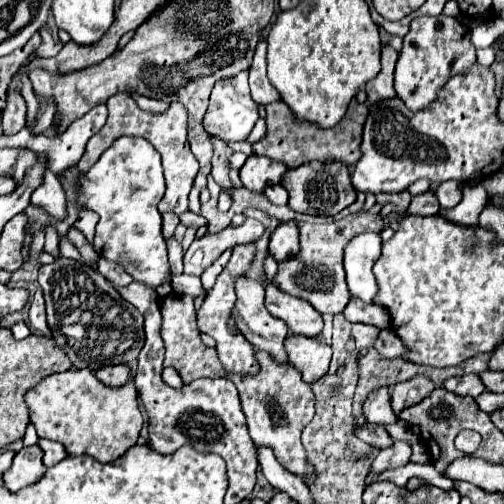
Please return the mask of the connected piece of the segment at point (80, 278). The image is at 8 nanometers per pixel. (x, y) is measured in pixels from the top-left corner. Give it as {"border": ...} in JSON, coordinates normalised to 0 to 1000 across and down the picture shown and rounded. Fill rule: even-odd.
{"border":[[[115,512],[95,528],[83,528],[75,540],[75,563],[87,575],[87,595],[91,595],[91,623],[95,623],[95,647],[103,655],[103,671],[111,687],[139,710],[143,726],[151,730],[171,730],[171,734],[198,734],[206,726],[226,726],[226,722],[254,722],[274,710],[282,687],[286,687],[286,631],[282,623],[250,599],[238,579],[190,536],[179,528],[151,520],[151,516],[131,516]]]}

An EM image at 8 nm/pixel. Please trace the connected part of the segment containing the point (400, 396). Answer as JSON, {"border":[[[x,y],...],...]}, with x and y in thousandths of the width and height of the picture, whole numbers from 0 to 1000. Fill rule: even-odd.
{"border":[[[821,746],[806,758],[794,758],[778,770],[778,813],[786,817],[786,825],[794,825],[802,810],[837,798],[857,774],[861,762],[845,746]]]}

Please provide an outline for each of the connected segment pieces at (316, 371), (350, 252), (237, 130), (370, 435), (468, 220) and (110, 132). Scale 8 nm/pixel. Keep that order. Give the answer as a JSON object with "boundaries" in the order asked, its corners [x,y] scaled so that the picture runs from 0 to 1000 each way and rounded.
{"boundaries":[[[[571,663],[563,687],[579,726],[599,738],[603,758],[619,762],[647,742],[659,710],[659,690],[651,683],[639,683],[627,671]]],[[[714,464],[694,476],[683,496],[683,536],[694,583],[718,599],[742,599],[750,583],[750,560],[738,544],[738,528],[754,512],[758,472],[754,464]]],[[[480,143],[464,155],[433,159],[429,163],[429,194],[413,206],[413,222],[405,230],[405,254],[429,274],[440,274],[448,282],[480,282],[496,270],[504,246],[512,238],[512,206],[496,194],[492,175],[492,143]]],[[[714,845],[710,869],[718,869],[726,881],[742,889],[774,889],[782,881],[762,845]]],[[[956,365],[948,369],[921,369],[921,393],[901,413],[873,413],[869,429],[885,433],[889,440],[913,444],[913,448],[948,448],[948,429],[960,417],[968,397],[968,385]]],[[[226,187],[210,202],[210,210],[214,210],[214,238],[210,238],[206,254],[175,278],[171,302],[167,302],[163,317],[155,321],[155,341],[171,345],[194,321],[202,302],[214,298],[222,290],[222,282],[234,278],[238,270],[290,274],[317,302],[321,329],[325,329],[329,385],[325,385],[325,393],[321,393],[321,401],[313,409],[317,425],[341,421],[341,425],[357,429],[357,425],[373,421],[373,385],[377,385],[377,373],[381,373],[389,341],[393,341],[393,317],[377,302],[373,274],[369,274],[373,270],[373,226],[369,226],[369,214],[357,202],[341,202],[333,210],[333,218],[325,218],[325,222],[290,222],[290,218],[278,218],[270,210],[270,202],[258,194],[258,187]]]]}

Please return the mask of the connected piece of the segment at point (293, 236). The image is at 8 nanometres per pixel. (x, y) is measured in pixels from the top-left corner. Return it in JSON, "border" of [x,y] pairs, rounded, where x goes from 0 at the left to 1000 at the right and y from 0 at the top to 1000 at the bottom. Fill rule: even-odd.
{"border":[[[560,440],[536,468],[536,504],[552,516],[563,520],[591,504],[595,496],[595,460],[583,440]]]}

